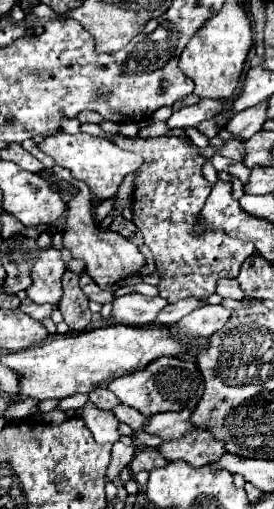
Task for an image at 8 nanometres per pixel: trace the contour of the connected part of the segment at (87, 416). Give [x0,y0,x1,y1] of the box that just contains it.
[82,402,120,444]

